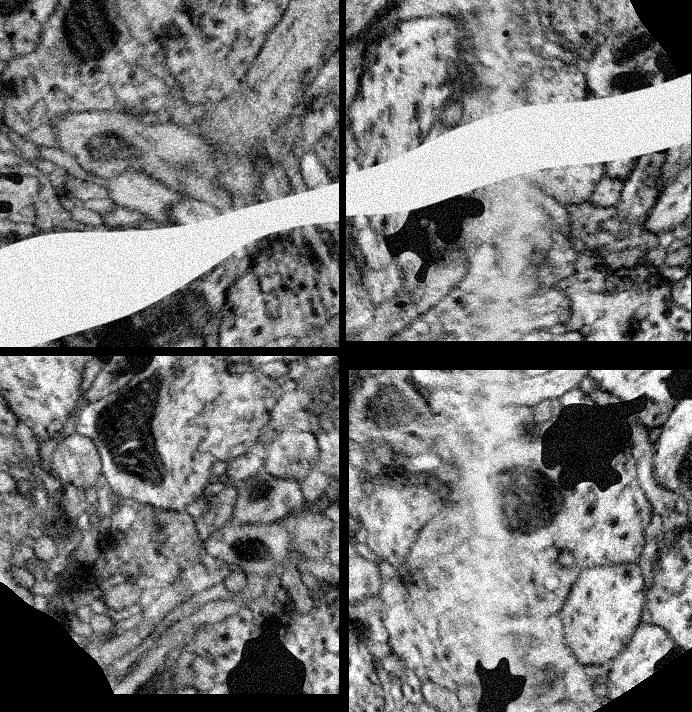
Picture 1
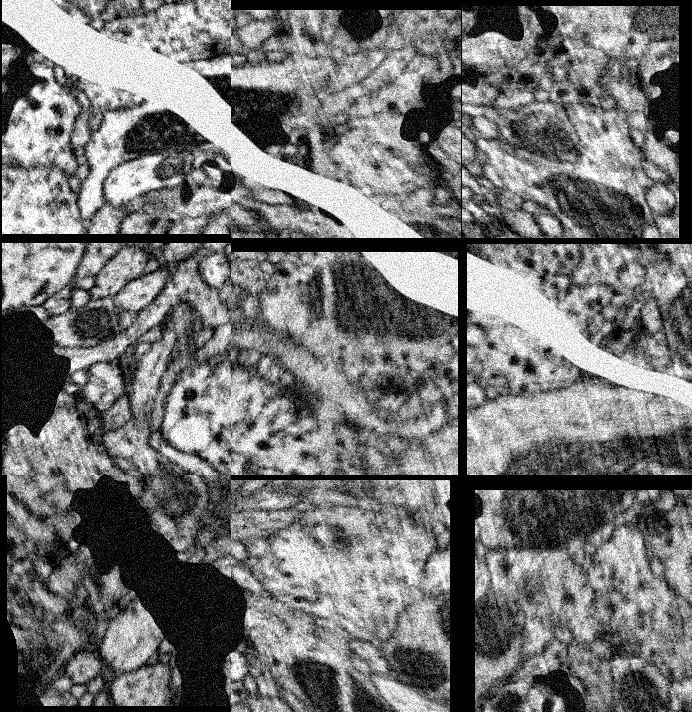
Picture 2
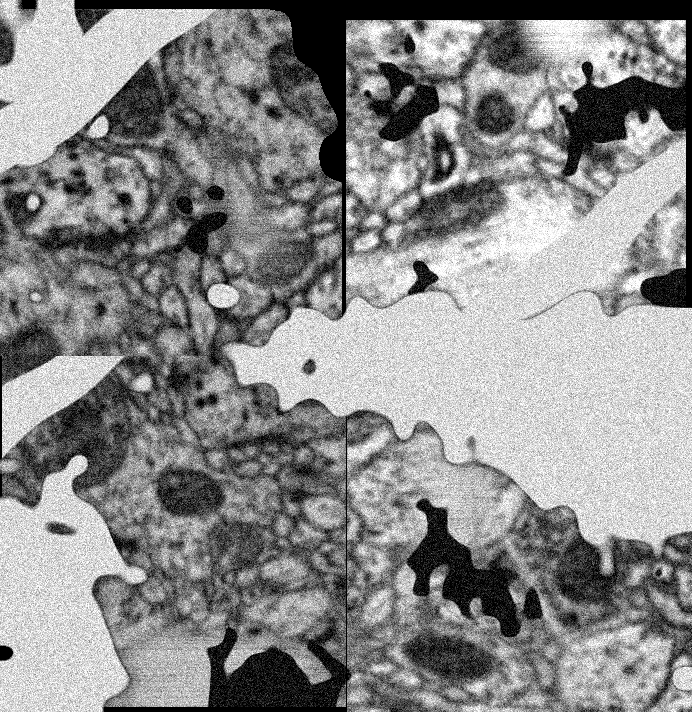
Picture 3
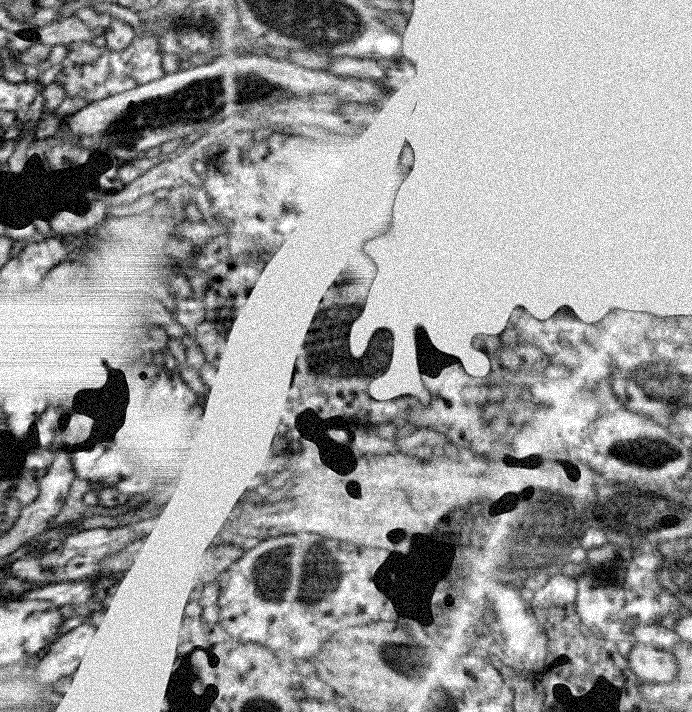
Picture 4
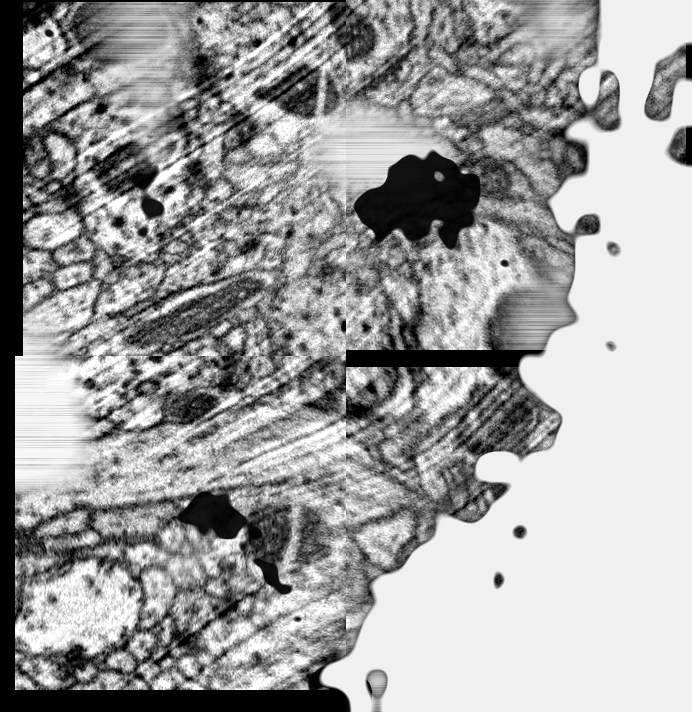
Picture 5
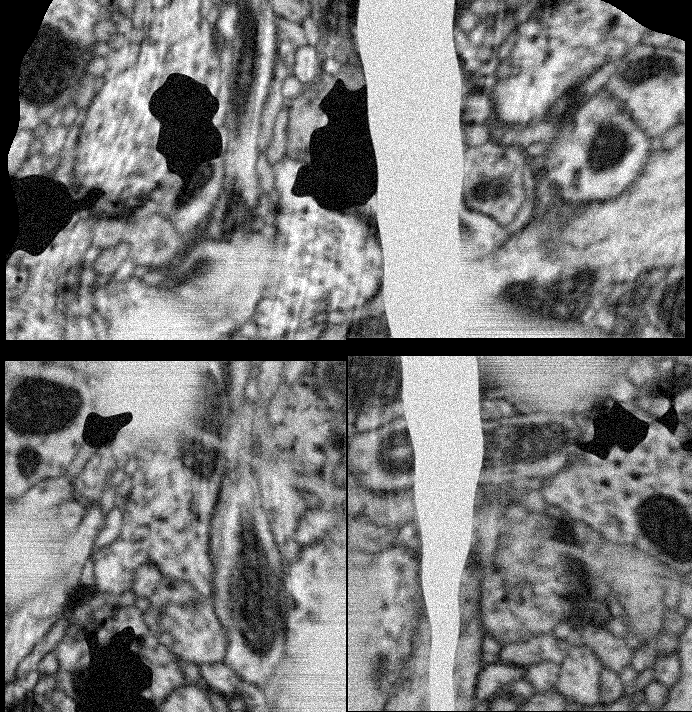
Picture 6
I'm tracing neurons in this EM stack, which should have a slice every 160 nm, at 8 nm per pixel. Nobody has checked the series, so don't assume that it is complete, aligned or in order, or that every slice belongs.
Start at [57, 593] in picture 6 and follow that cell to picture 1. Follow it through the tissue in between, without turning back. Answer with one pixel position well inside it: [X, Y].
[530, 390]

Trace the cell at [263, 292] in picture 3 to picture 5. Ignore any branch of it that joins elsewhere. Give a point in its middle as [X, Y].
[128, 284]

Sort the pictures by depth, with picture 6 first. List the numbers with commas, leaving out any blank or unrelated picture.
6, 1, 5, 4, 2, 3

